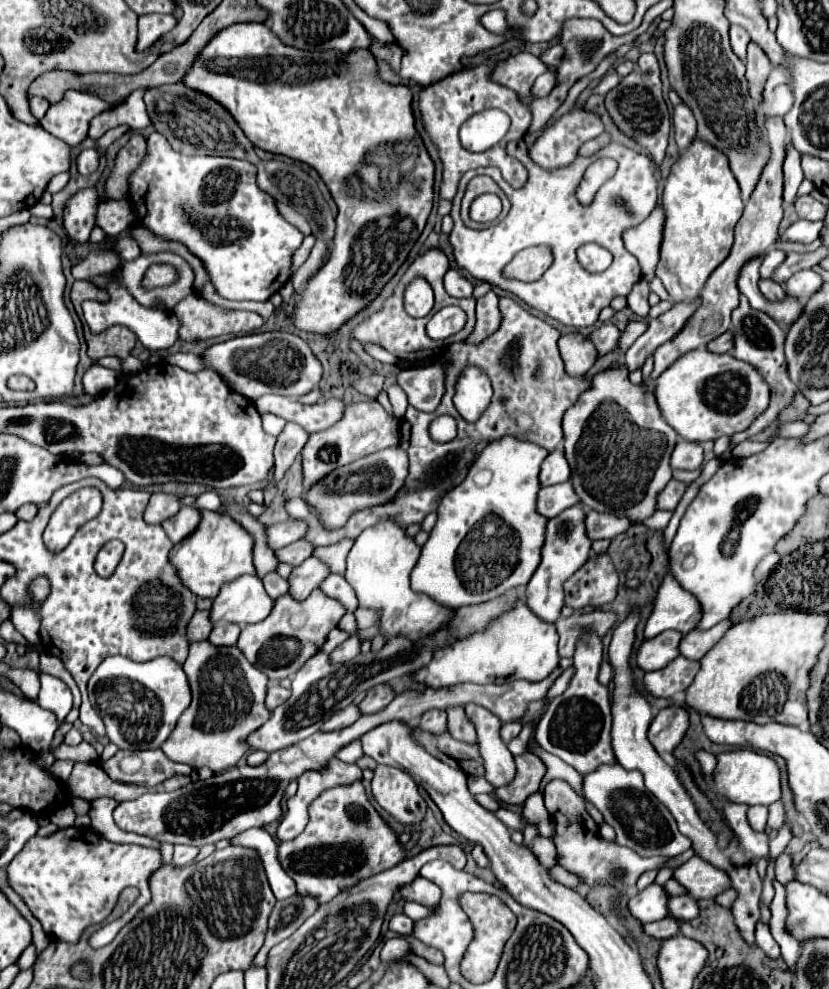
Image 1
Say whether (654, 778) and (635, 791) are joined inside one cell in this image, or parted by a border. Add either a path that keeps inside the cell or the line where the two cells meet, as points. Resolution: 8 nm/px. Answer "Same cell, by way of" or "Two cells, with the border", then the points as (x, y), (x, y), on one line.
Two cells, with the border (616, 761), (625, 770), (638, 770), (641, 772), (647, 790), (653, 793), (657, 800), (669, 810), (674, 821), (677, 821), (678, 829)

